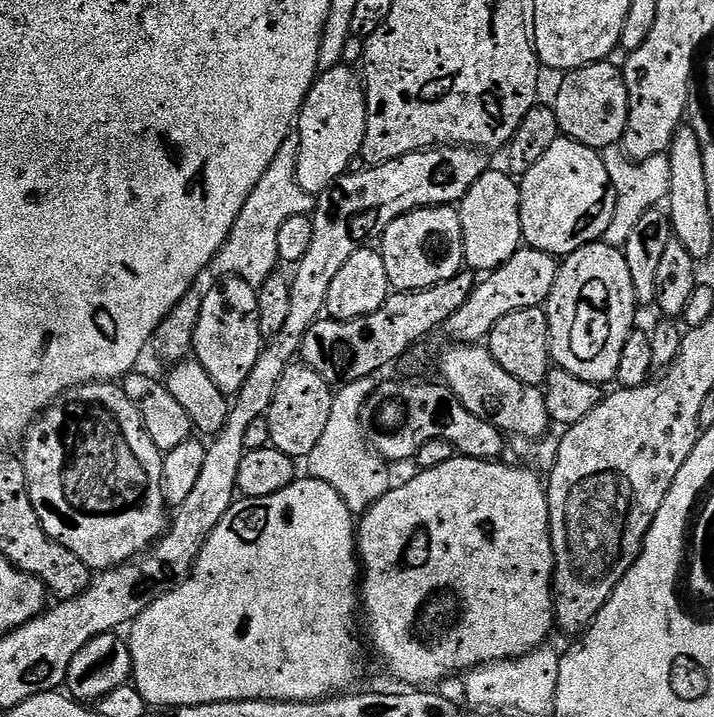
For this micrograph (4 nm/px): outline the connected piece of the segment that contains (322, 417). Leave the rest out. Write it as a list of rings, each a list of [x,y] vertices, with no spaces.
[[[303,362],[289,364],[274,390],[274,398],[266,417],[271,447],[293,458],[308,457],[310,450],[318,446],[322,430],[326,430],[333,395],[333,385],[326,383],[318,373],[307,368]]]

